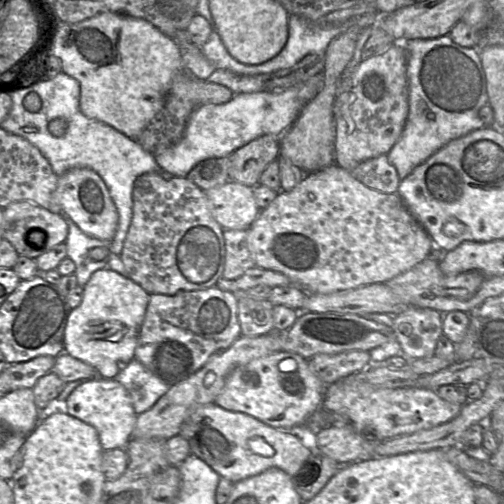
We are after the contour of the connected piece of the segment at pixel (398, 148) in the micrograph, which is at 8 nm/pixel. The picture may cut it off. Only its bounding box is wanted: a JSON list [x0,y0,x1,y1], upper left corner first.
[387,35,489,181]

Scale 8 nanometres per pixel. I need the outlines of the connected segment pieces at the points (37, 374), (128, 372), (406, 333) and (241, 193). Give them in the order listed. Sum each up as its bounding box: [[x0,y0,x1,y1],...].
[[1,356,56,391],[112,359,171,415],[392,307,443,360],[205,181,260,230]]

